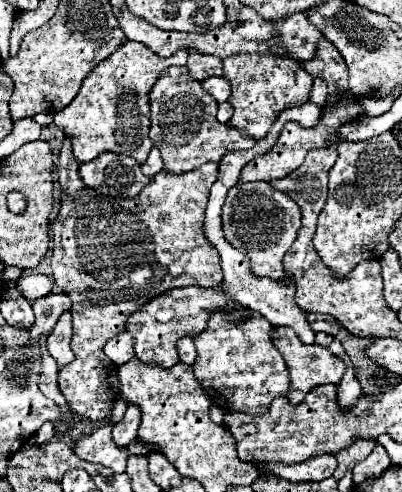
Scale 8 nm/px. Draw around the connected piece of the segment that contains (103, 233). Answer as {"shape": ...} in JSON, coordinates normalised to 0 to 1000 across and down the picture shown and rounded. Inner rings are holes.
{"shape":[[[172,278],[157,283],[157,299],[147,307],[142,327],[142,356],[152,376],[152,425],[127,461],[132,478],[132,510],[127,510],[127,547],[132,567],[157,596],[167,596],[182,612],[177,640],[182,640],[182,689],[177,709],[187,717],[187,734],[162,742],[147,754],[147,791],[167,807],[172,827],[187,843],[221,852],[226,860],[261,860],[241,868],[231,880],[197,888],[182,904],[192,929],[261,945],[286,961],[311,957],[311,941],[321,929],[316,913],[296,913],[276,892],[281,856],[271,856],[271,831],[281,831],[281,815],[296,803],[296,774],[291,774],[291,742],[281,742],[266,722],[256,717],[256,701],[311,673],[316,640],[341,632],[356,616],[391,604],[396,596],[430,587],[430,583],[540,583],[555,567],[550,535],[540,522],[540,506],[510,490],[505,449],[510,425],[520,404],[520,384],[540,368],[540,331],[510,331],[480,352],[415,352],[400,348],[381,360],[381,372],[366,376],[351,400],[336,404],[266,404],[231,384],[211,380],[197,360],[197,331],[182,319]]]}

